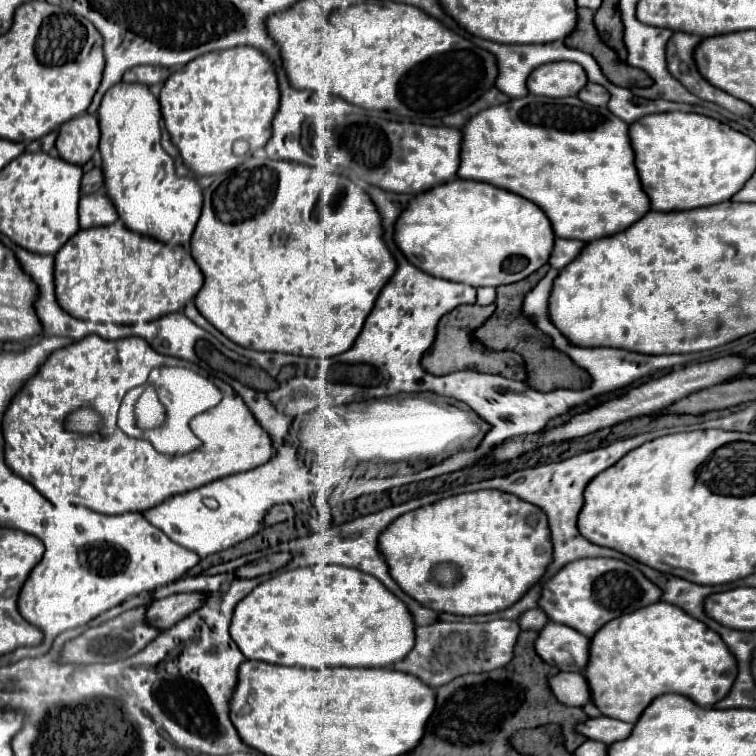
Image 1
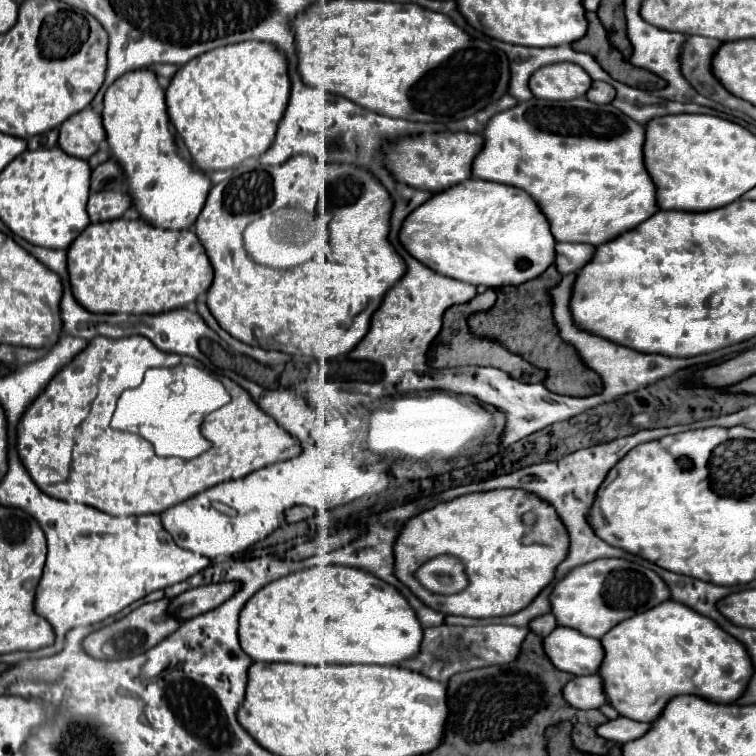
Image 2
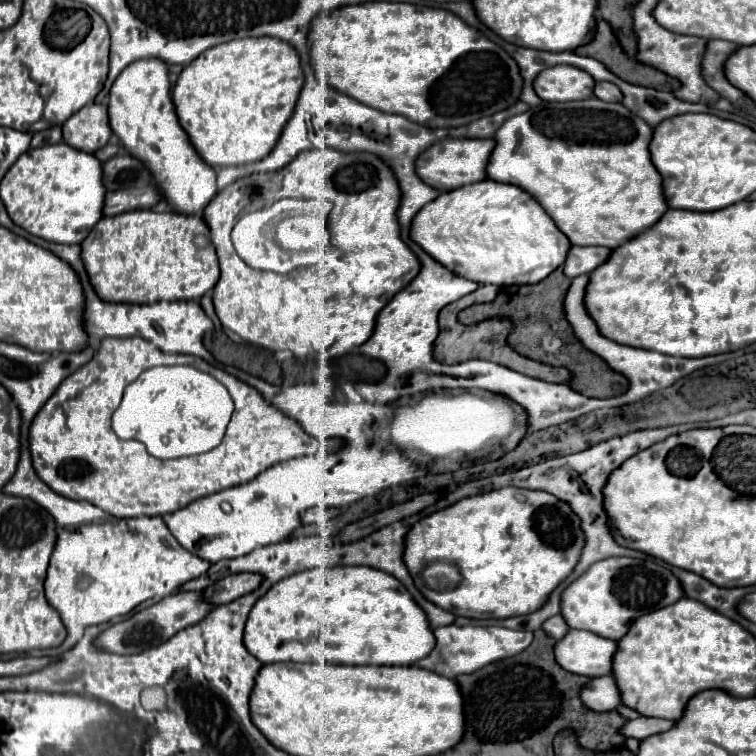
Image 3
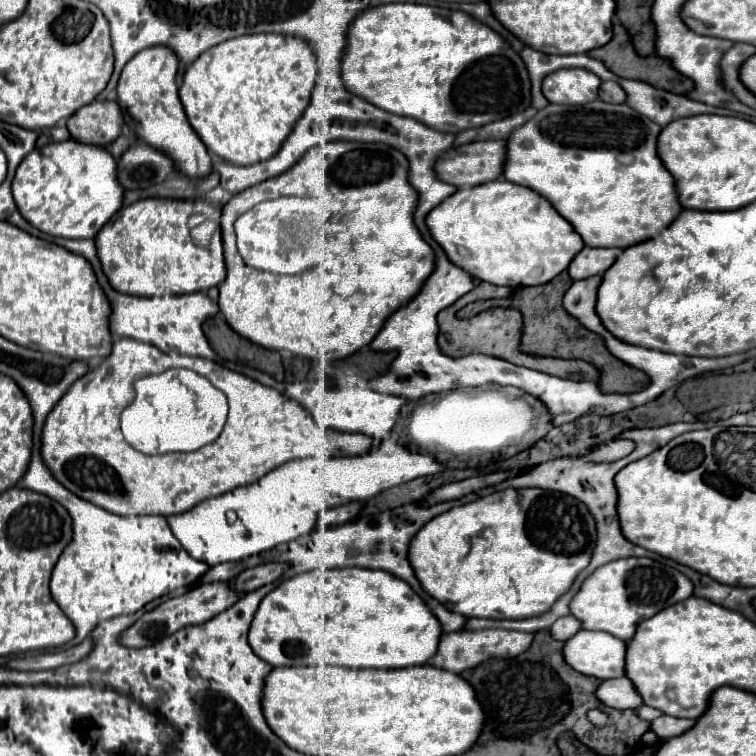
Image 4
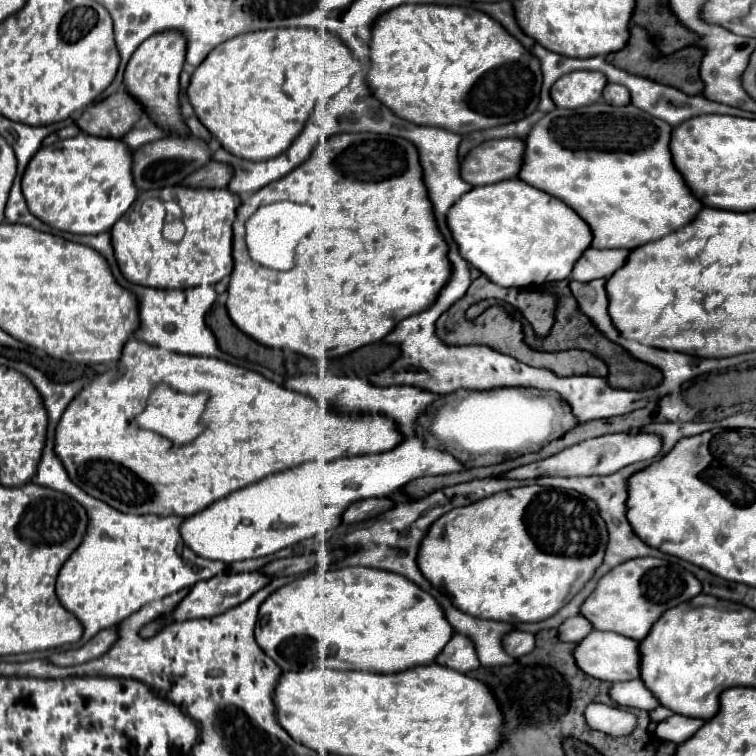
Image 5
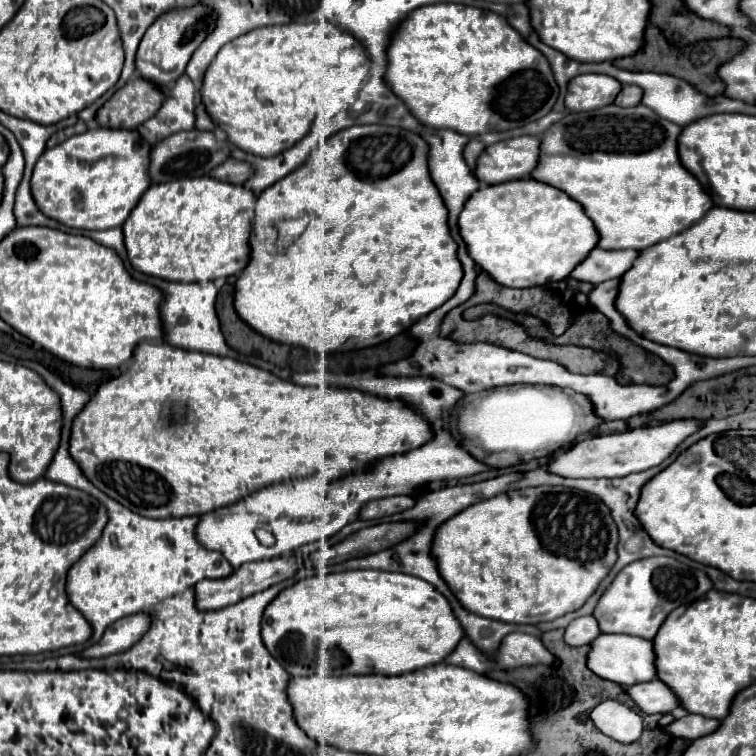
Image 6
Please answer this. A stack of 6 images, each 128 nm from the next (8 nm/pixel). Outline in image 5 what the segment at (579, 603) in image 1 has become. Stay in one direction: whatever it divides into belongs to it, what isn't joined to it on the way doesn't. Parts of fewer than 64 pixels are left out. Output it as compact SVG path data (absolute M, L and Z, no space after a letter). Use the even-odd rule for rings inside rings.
M634 558L610 570L584 602L580 614L588 616L596 630L616 632L632 640L644 640L652 624L672 606L692 600L702 592L700 580L678 564L664 558Z

